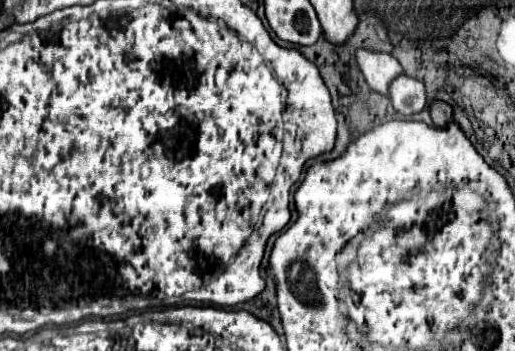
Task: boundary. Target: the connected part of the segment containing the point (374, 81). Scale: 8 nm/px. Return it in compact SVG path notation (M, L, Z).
M356 50L356 62L368 86L380 94L388 94L390 82L404 72L392 54L382 54L376 50Z

